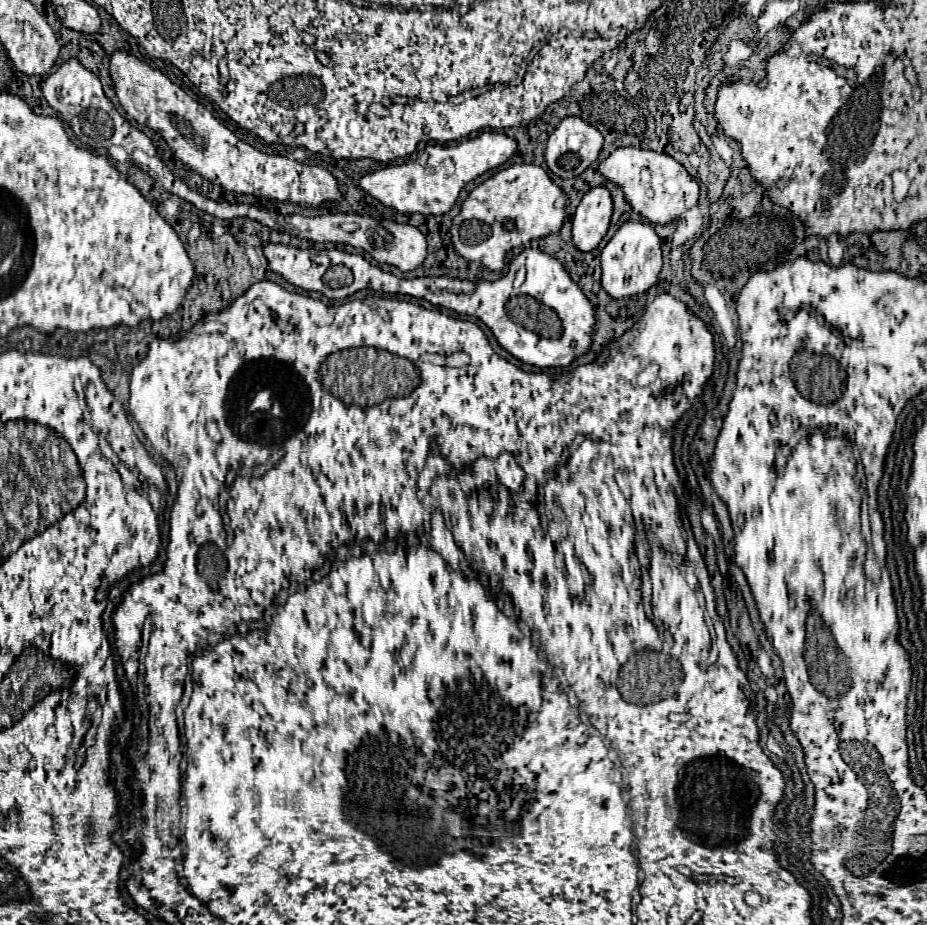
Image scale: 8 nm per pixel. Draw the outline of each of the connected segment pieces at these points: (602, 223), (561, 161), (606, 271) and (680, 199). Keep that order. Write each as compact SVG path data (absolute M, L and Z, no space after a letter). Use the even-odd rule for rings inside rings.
M602 186L586 192L572 218L574 246L580 252L592 252L606 236L610 216L612 216L610 192Z
M564 118L546 144L546 164L560 178L580 176L600 154L602 134L582 118Z
M624 222L612 236L612 240L604 246L600 260L602 260L602 288L613 299L639 296L658 282L662 268L660 238L656 236L654 228L650 228L644 222ZM638 256L648 256L648 266L642 266L642 260L638 260Z
M634 146L616 148L608 158L604 158L598 166L598 172L622 188L628 204L634 212L642 214L650 222L666 224L672 222L674 216L692 208L698 200L700 186L696 180L690 178L686 168L678 164L668 154L658 154L652 150L642 150Z

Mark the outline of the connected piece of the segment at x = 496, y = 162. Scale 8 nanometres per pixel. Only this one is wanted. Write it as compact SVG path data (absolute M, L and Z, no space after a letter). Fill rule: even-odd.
M482 132L476 138L468 138L454 146L427 145L425 151L428 160L424 166L420 166L416 160L406 160L402 164L392 164L376 172L368 172L358 180L358 188L380 200L384 206L404 214L446 214L454 206L460 190L470 180L490 168L504 164L514 154L514 150L516 142L498 132Z

